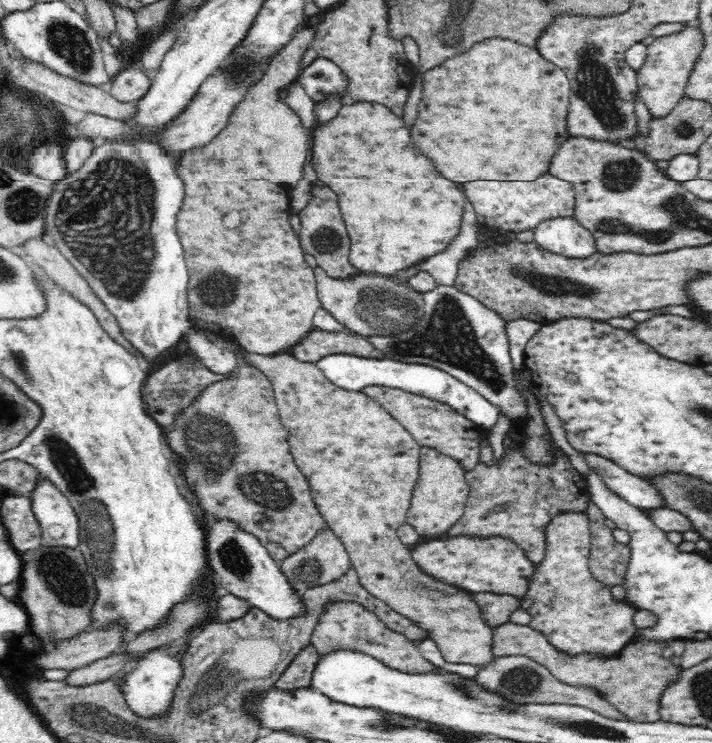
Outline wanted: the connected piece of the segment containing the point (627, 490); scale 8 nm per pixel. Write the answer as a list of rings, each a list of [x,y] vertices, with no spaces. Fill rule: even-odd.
[[[583,453],[583,456],[589,468],[600,476],[608,490],[628,504],[644,510],[664,507],[661,494],[646,478],[636,476],[600,455]]]

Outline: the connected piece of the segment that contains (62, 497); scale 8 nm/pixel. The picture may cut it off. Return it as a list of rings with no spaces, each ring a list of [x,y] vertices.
[[[40,478],[29,492],[29,499],[41,526],[43,545],[78,548],[78,517],[67,496],[50,479]]]

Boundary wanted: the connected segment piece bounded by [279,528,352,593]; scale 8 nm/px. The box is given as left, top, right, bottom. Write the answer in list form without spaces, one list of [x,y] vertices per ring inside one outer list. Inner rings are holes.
[[[330,528],[318,532],[315,538],[310,540],[310,543],[304,546],[304,548],[301,548],[294,554],[288,555],[279,563],[282,574],[289,580],[291,588],[299,593],[340,579],[352,567],[345,546]]]

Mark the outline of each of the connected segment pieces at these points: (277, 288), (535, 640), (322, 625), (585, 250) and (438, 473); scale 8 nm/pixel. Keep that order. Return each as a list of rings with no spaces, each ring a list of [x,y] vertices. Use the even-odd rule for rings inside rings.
[[[302,25],[298,28],[292,40],[274,56],[262,76],[236,105],[226,128],[207,146],[178,160],[175,170],[184,183],[184,199],[176,215],[175,229],[184,248],[189,272],[187,297],[191,321],[197,328],[214,330],[254,354],[275,356],[289,352],[291,346],[314,329],[314,316],[321,307],[316,275],[306,262],[299,237],[290,225],[292,213],[282,210],[289,207],[290,184],[296,186],[304,178],[306,160],[310,160],[313,129],[302,127],[298,115],[278,97],[280,90],[297,80],[302,56],[312,47],[314,32],[313,27]]]
[[[509,621],[509,622],[508,622],[508,623],[505,623],[505,624],[502,624],[502,625],[501,625],[501,626],[498,626],[498,627],[497,627],[497,628],[496,628],[496,629],[494,629],[494,636],[492,636],[492,652],[493,652],[493,655],[494,655],[494,656],[495,656],[495,658],[501,658],[501,656],[527,656],[527,658],[530,658],[530,659],[531,659],[531,660],[534,660],[534,661],[535,661],[535,662],[536,662],[536,663],[538,663],[538,664],[540,664],[540,665],[541,665],[541,666],[544,666],[544,667],[545,667],[545,668],[546,668],[546,669],[547,669],[547,670],[548,670],[548,671],[549,671],[549,672],[550,672],[550,673],[551,673],[551,674],[552,674],[552,675],[553,675],[553,676],[554,676],[554,677],[556,677],[556,678],[557,678],[557,679],[558,679],[558,680],[560,680],[560,681],[562,681],[562,682],[564,682],[564,683],[566,683],[566,684],[570,684],[570,685],[572,685],[572,686],[577,686],[577,687],[584,687],[584,688],[592,688],[592,689],[594,689],[594,690],[596,690],[596,692],[597,692],[597,694],[600,694],[600,696],[602,696],[602,698],[604,698],[604,699],[606,699],[606,700],[607,700],[607,701],[608,701],[608,702],[610,702],[610,704],[612,704],[612,706],[615,706],[615,707],[616,707],[616,708],[617,708],[617,710],[619,710],[619,711],[620,711],[620,712],[621,712],[621,714],[623,714],[623,715],[624,715],[624,716],[625,716],[625,718],[629,718],[629,720],[630,720],[630,721],[634,721],[634,722],[648,722],[648,723],[649,723],[649,722],[652,722],[652,721],[659,721],[659,720],[660,720],[660,719],[661,719],[661,716],[660,716],[660,713],[659,713],[659,700],[660,700],[660,699],[661,699],[661,694],[662,694],[662,693],[663,693],[663,692],[664,692],[664,689],[665,689],[665,688],[667,688],[667,687],[668,687],[668,685],[669,685],[669,684],[670,684],[670,683],[673,683],[673,682],[674,682],[674,681],[675,681],[675,680],[676,680],[676,679],[677,679],[677,678],[678,678],[678,676],[680,676],[680,672],[682,672],[682,667],[677,667],[677,666],[674,666],[674,665],[673,665],[673,664],[672,664],[672,663],[671,663],[671,661],[670,661],[670,660],[669,660],[669,659],[666,659],[666,658],[663,658],[663,655],[662,655],[662,650],[663,650],[663,649],[664,649],[664,648],[665,648],[665,647],[668,647],[668,643],[669,643],[669,642],[671,642],[671,641],[673,641],[673,640],[680,640],[680,641],[683,641],[683,640],[682,640],[682,639],[671,639],[671,640],[670,640],[670,641],[665,641],[665,642],[662,642],[662,643],[656,643],[656,641],[651,641],[651,642],[648,642],[648,643],[646,643],[646,641],[636,641],[636,640],[632,640],[632,642],[630,642],[630,643],[628,643],[628,644],[626,644],[626,646],[624,646],[624,648],[622,648],[622,650],[620,650],[620,652],[618,652],[618,654],[614,654],[614,655],[615,655],[615,656],[614,656],[614,657],[613,657],[613,656],[607,656],[607,658],[606,658],[606,659],[598,659],[598,656],[593,656],[593,654],[578,654],[578,655],[577,655],[577,656],[569,656],[569,654],[563,654],[563,652],[560,652],[560,651],[559,651],[559,650],[557,650],[557,648],[553,648],[553,646],[552,646],[552,645],[550,645],[550,643],[548,643],[548,640],[546,640],[546,639],[544,639],[544,636],[542,636],[542,635],[540,635],[540,632],[538,632],[538,631],[536,631],[536,630],[534,630],[534,629],[532,629],[532,628],[530,628],[530,626],[529,626],[529,625],[528,625],[528,626],[519,626],[519,625],[518,625],[518,624],[513,624],[513,623],[511,623],[511,622],[510,622],[510,621]]]
[[[335,601],[327,605],[327,610],[315,627],[311,636],[311,644],[318,651],[319,656],[324,657],[328,652],[334,650],[355,650],[367,654],[368,657],[408,675],[422,675],[423,673],[438,673],[439,669],[428,662],[420,649],[415,646],[406,636],[387,628],[382,620],[378,619],[374,613],[350,601]]]
[[[572,216],[550,218],[533,228],[533,241],[544,251],[567,258],[590,258],[598,253],[595,238]]]
[[[427,446],[420,450],[420,470],[412,492],[405,522],[421,537],[436,538],[446,532],[462,516],[469,495],[464,469],[451,456]]]

